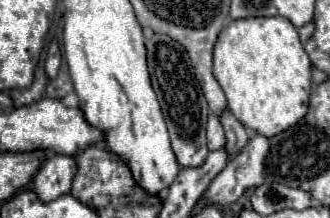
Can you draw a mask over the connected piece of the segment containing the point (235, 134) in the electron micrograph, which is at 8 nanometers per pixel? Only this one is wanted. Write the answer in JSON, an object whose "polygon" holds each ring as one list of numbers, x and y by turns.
{"polygon":[[225,109,219,115,219,119,221,119,221,125,225,129,225,137,227,137,225,147,229,147,229,155,237,155,237,151,241,151,241,147,245,147,245,143,249,139,245,133,245,127,235,119,235,115,229,109]]}

